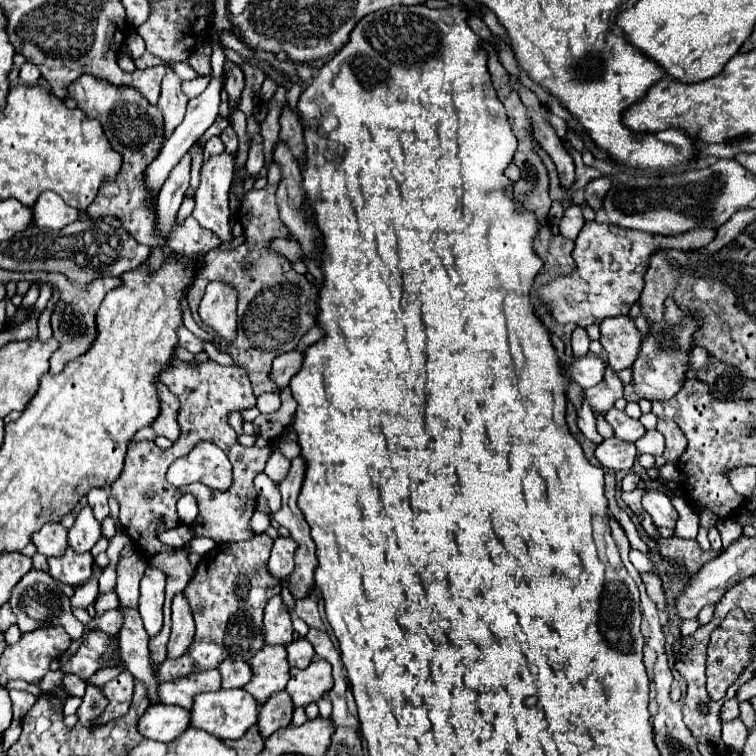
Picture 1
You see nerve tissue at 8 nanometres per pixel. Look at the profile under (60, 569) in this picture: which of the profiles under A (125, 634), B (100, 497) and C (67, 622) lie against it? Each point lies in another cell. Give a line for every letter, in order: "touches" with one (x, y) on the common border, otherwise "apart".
A: apart
B: apart
C: touches (51, 576)

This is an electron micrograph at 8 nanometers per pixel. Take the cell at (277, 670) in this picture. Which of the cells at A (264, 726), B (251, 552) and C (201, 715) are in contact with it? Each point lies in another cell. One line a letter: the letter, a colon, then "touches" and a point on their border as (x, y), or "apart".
A: touches (271, 696)
B: touches (255, 652)
C: touches (251, 695)

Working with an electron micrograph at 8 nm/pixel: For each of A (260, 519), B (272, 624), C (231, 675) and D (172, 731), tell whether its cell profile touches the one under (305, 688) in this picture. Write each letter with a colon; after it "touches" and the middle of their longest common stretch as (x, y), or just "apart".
A: apart
B: apart
C: apart
D: apart

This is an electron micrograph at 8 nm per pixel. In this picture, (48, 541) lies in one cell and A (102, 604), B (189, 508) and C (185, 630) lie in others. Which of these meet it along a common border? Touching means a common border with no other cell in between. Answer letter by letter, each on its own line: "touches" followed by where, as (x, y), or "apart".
A: apart
B: apart
C: apart

